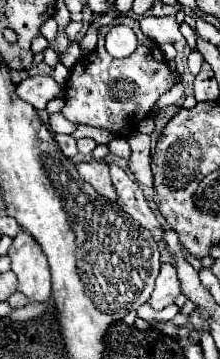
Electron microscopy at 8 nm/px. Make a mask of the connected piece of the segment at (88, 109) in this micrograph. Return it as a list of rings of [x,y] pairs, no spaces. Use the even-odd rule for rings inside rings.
[[[116,16],[110,26],[102,26],[98,30],[98,46],[82,56],[70,72],[64,88],[66,106],[62,114],[74,124],[98,126],[114,134],[134,132],[136,124],[150,116],[156,100],[174,86],[174,78],[166,66],[166,60],[156,60],[154,48],[158,48],[158,44],[146,38],[138,26],[138,20],[130,16]],[[118,24],[128,24],[138,38],[138,48],[128,58],[112,58],[104,48],[106,32]]]

